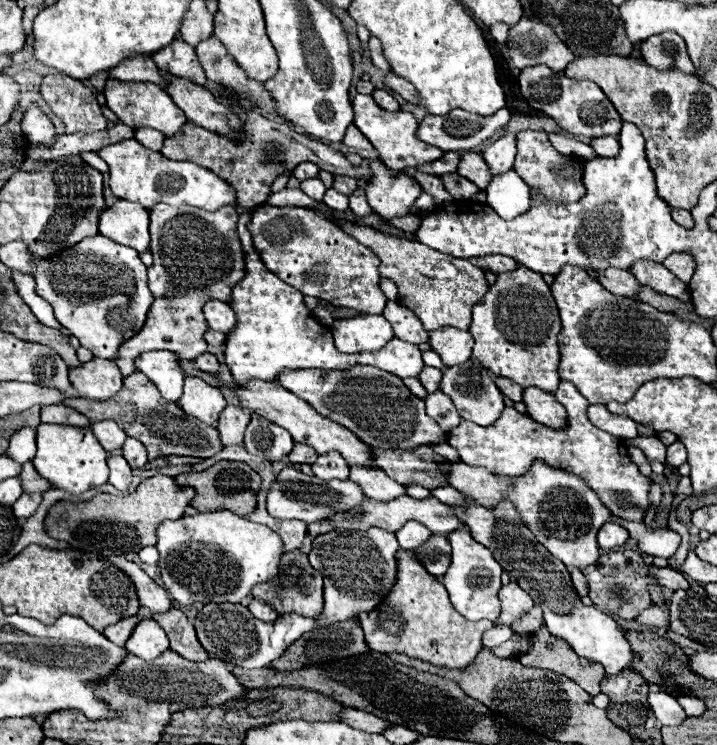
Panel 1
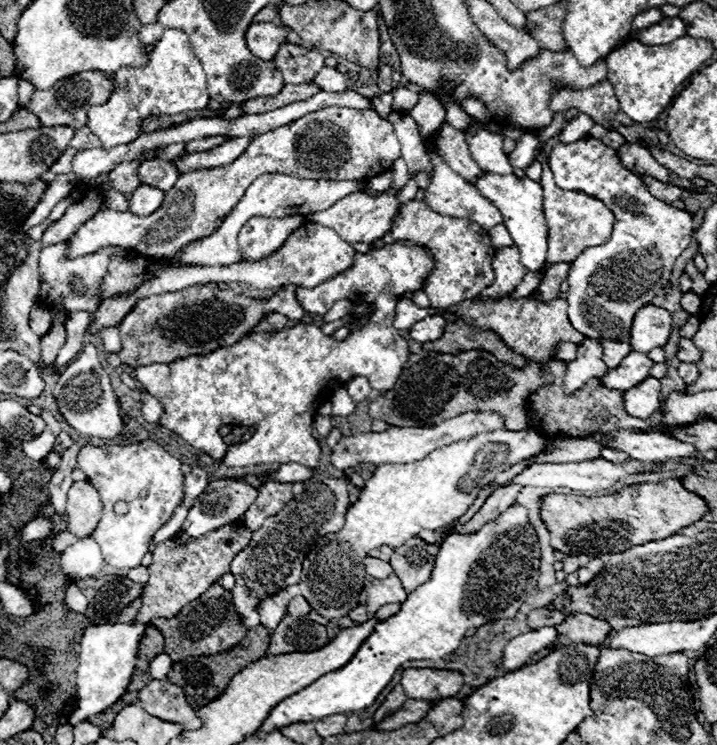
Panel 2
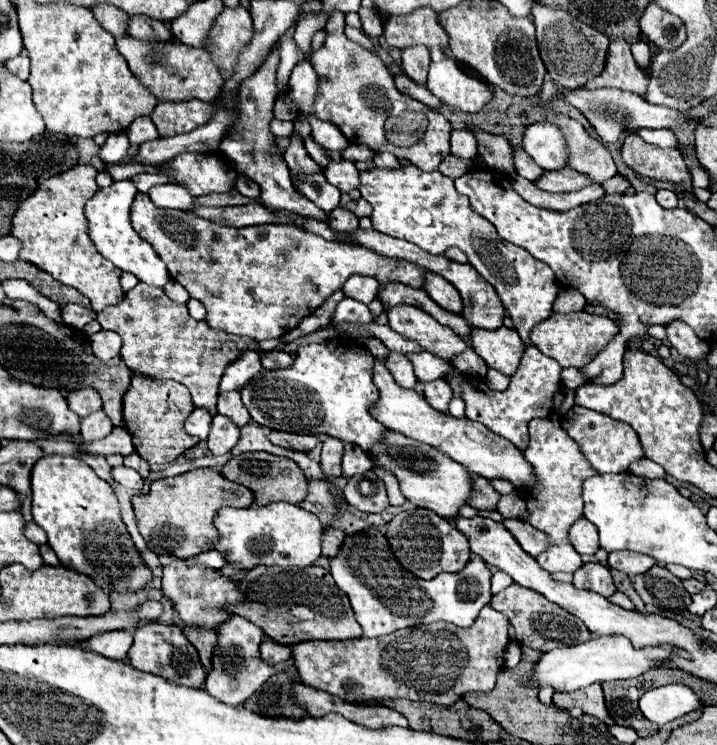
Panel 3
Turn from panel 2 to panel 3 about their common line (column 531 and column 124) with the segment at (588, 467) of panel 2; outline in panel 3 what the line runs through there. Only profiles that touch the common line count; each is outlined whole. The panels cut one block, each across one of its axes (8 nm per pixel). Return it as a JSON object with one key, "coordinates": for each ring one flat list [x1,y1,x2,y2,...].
{"coordinates":[[116,466,116,468,112,468,112,476,114,476,114,480,116,480,118,484,122,484,122,486,126,486,126,488,140,490,140,488,144,486,144,482,142,482,142,478,138,476,138,472,132,470,132,468,126,468,126,466]]}

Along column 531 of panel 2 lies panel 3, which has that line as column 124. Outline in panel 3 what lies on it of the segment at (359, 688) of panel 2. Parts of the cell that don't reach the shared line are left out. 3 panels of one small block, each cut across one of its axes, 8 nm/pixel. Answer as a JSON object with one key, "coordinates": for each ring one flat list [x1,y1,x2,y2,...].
{"coordinates":[[46,456,44,460,38,460,38,462,34,464,34,470,32,470,32,516,34,516,34,522,36,522,40,528,46,530,46,534,48,534,48,546,56,552,56,556,60,558,60,564,62,564,64,568,68,568,68,570,74,570,74,572,78,572,78,574,84,574,84,576,92,578,96,586,100,586,100,588,104,588,104,590,114,590,114,592,138,592,138,590,142,590,142,588,152,580,152,570,144,564,140,552,134,548,134,542,132,542,132,538,130,538,130,534,128,534,128,530,126,530,126,526,124,526,124,522,122,522,120,504,118,504,118,500,116,500,110,484,104,482,104,480,100,480,100,478,92,472,92,468,88,468,88,464,84,464,80,458,74,458,74,456]]}

